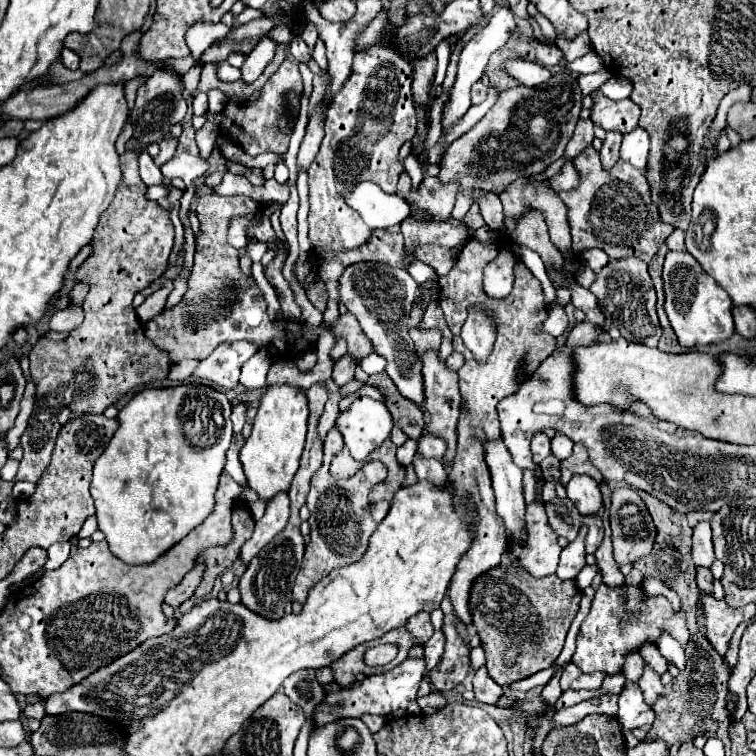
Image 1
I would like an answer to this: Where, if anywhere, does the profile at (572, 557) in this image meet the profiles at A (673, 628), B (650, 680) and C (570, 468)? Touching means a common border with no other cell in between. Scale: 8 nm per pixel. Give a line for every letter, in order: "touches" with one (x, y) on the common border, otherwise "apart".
A: apart
B: apart
C: apart

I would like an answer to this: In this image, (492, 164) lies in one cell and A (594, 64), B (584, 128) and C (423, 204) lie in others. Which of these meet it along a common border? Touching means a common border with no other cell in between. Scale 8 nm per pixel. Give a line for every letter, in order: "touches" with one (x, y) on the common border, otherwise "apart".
A: touches (571, 71)
B: touches (570, 137)
C: touches (447, 184)

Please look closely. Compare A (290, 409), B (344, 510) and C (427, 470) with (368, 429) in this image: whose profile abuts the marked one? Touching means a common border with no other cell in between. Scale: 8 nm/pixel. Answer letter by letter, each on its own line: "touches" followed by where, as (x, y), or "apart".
A: apart
B: touches (339, 434)
C: apart

